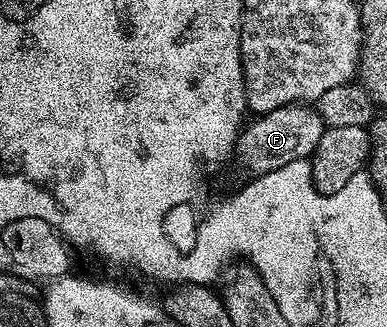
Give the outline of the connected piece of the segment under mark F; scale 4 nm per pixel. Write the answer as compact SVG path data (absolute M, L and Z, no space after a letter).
M303 103L300 105L285 105L278 107L276 111L268 111L261 115L255 116L249 124L239 132L236 142L237 152L251 153L254 156L255 174L267 173L268 171L276 171L276 167L284 167L284 163L292 163L293 161L305 161L313 158L316 151L316 143L320 143L320 135L324 135L327 126L323 125L322 117L318 113L317 108L313 104Z

